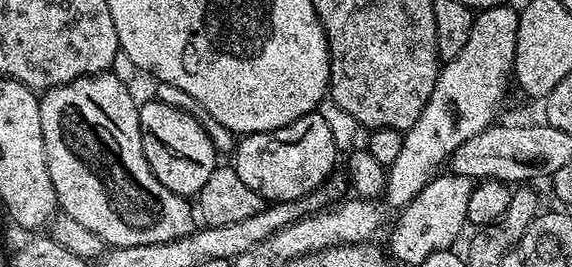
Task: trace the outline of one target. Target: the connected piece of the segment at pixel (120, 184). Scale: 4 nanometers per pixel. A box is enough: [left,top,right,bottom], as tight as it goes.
[40,73,196,247]

